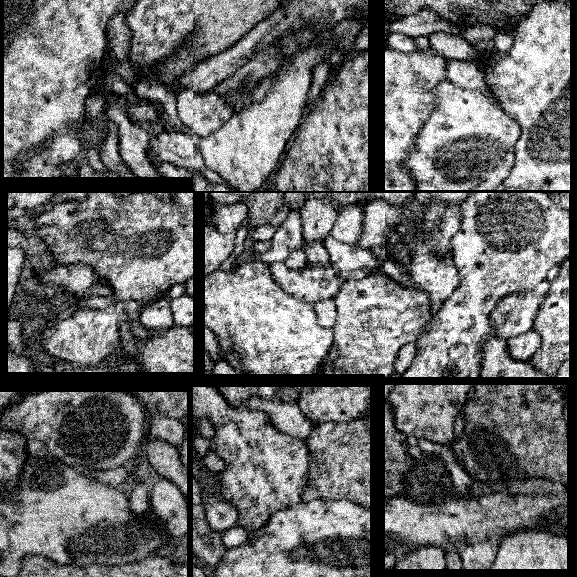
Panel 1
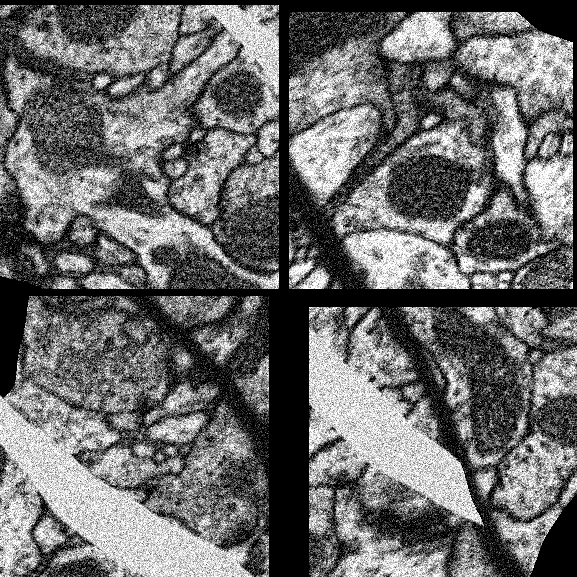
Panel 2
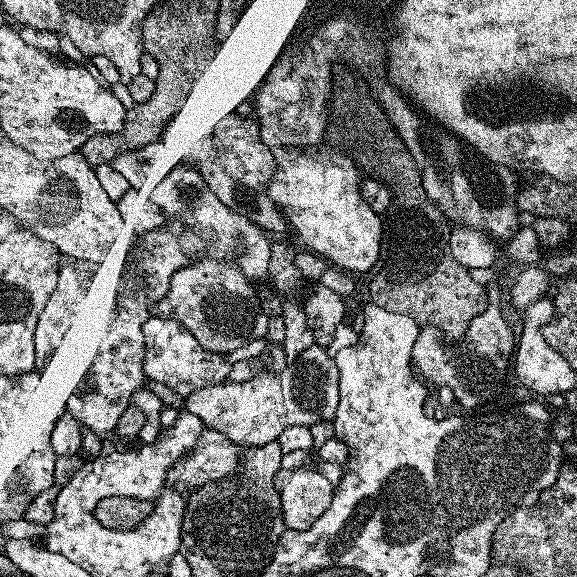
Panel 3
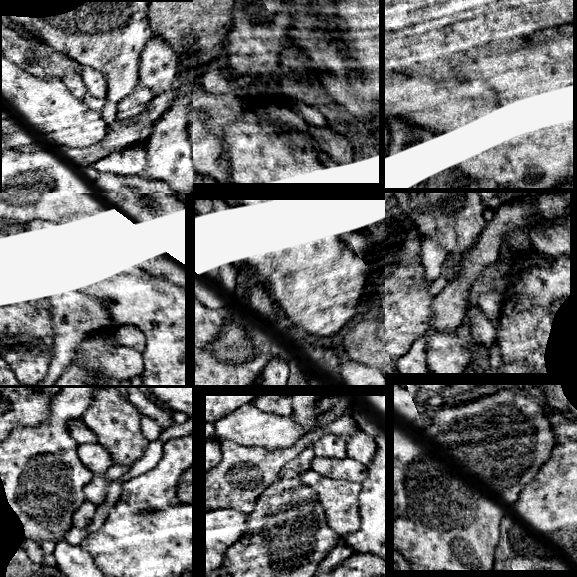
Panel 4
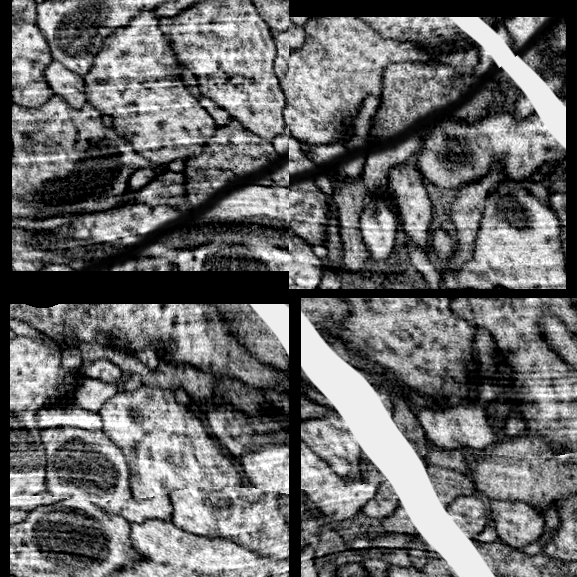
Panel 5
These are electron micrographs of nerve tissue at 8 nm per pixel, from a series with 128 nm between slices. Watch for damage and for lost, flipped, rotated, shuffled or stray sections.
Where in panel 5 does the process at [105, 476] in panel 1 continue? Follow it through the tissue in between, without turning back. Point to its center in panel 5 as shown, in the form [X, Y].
[465, 211]

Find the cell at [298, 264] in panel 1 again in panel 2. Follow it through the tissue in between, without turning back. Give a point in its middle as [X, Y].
[75, 155]

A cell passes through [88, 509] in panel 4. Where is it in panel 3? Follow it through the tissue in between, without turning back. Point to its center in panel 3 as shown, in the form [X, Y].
[41, 510]

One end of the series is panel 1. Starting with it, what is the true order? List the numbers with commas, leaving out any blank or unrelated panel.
1, 5, 2, 3, 4

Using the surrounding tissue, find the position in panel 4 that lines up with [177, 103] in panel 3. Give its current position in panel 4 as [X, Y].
[179, 97]

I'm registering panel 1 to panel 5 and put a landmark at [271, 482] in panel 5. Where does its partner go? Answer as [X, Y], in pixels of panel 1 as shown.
[273, 139]

